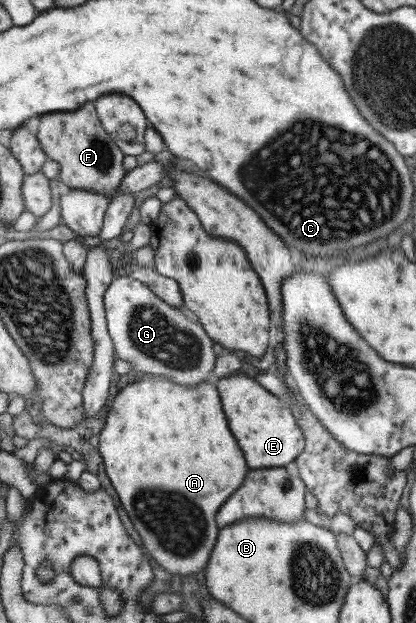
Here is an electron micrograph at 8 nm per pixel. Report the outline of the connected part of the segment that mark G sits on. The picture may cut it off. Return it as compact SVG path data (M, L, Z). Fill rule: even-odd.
M131 275L115 277L104 301L116 356L131 362L135 371L145 375L168 376L173 382L187 386L197 386L214 378L218 359L213 350L215 341L201 322L186 309L164 302L148 283Z

